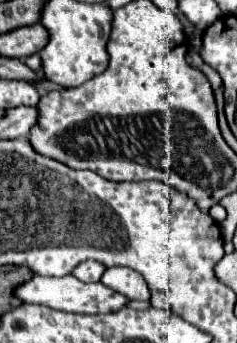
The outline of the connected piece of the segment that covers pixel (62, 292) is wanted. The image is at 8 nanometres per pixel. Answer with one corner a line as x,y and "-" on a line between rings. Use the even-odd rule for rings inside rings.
68,274
64,278
34,276
30,282
26,282
26,286
20,286
20,290
16,290
16,296
28,304
42,304
42,306
48,306
54,310
76,312
76,314
110,314
110,312
122,310
130,302
126,296
118,294
116,290
110,290
102,282
84,284
78,278
74,278
72,274

